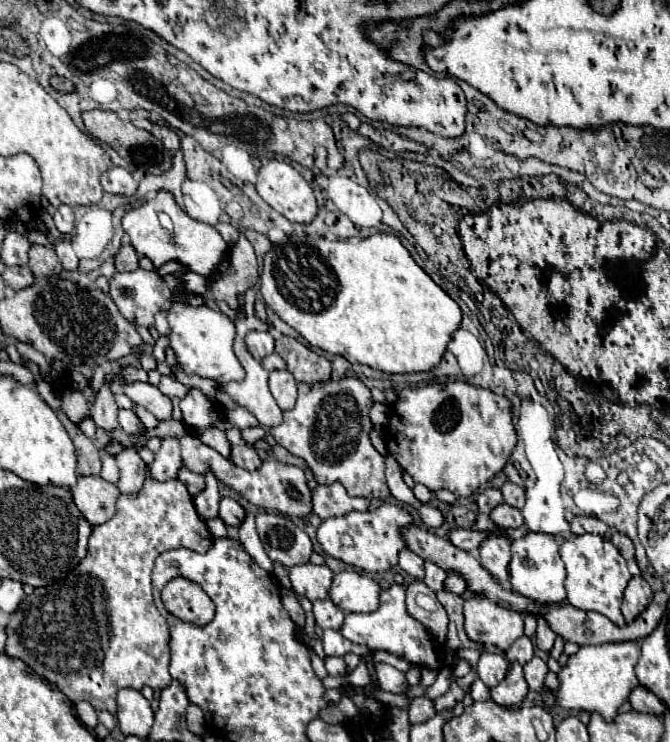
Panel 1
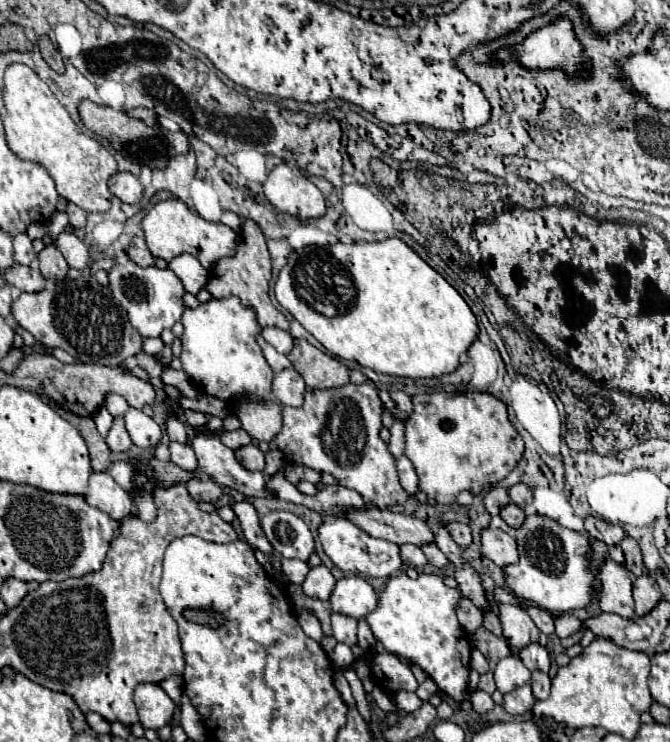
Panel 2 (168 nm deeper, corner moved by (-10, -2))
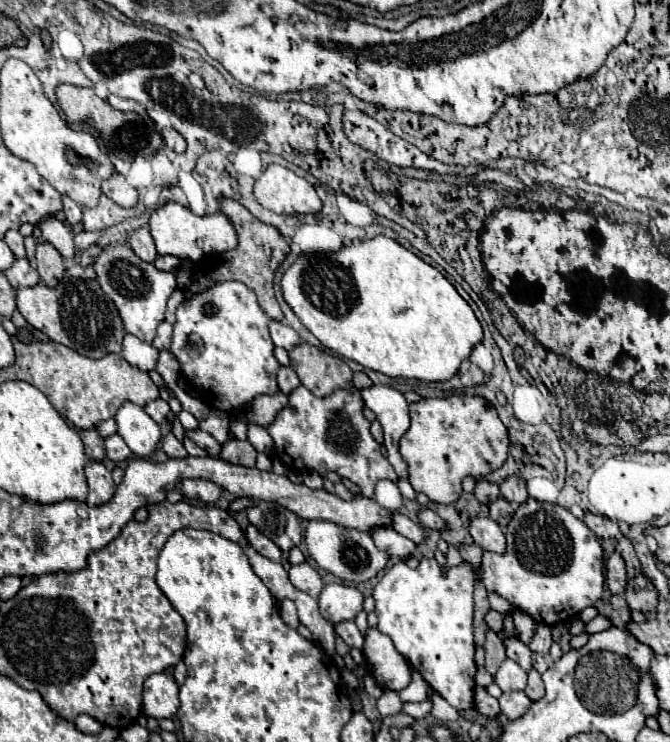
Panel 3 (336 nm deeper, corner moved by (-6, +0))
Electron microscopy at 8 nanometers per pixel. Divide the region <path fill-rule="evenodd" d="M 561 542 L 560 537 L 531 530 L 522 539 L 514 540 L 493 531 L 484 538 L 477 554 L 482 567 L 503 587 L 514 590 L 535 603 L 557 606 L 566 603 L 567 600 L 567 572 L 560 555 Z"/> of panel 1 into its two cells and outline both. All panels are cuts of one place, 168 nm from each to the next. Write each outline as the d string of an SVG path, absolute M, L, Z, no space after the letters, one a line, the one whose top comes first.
M529 530L522 539L511 540L511 560L508 564L510 589L545 606L566 603L566 568L560 555L562 539L546 533Z
M489 532L488 537L480 544L477 554L482 567L503 587L510 589L508 564L511 560L511 540L508 536Z

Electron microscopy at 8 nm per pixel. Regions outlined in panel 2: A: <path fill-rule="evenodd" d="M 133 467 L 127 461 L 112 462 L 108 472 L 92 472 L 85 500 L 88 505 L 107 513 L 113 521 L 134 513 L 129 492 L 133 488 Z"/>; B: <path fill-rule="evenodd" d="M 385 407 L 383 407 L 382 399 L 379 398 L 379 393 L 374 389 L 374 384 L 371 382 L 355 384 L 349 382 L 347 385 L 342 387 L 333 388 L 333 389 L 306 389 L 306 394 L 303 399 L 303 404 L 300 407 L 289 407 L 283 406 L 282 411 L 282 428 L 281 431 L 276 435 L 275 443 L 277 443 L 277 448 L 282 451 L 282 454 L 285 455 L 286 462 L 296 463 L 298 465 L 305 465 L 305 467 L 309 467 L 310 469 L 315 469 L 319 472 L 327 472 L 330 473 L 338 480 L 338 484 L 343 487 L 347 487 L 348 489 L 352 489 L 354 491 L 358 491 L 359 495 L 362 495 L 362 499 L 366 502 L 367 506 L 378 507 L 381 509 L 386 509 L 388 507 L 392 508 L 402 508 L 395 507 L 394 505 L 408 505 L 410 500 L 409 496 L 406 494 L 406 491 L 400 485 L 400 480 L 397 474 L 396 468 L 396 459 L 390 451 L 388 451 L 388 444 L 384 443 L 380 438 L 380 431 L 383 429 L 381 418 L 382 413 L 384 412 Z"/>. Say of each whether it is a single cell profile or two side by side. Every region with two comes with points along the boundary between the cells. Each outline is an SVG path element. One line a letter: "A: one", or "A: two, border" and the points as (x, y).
A: two, border (106, 472), (117, 482), (128, 492)
B: one

